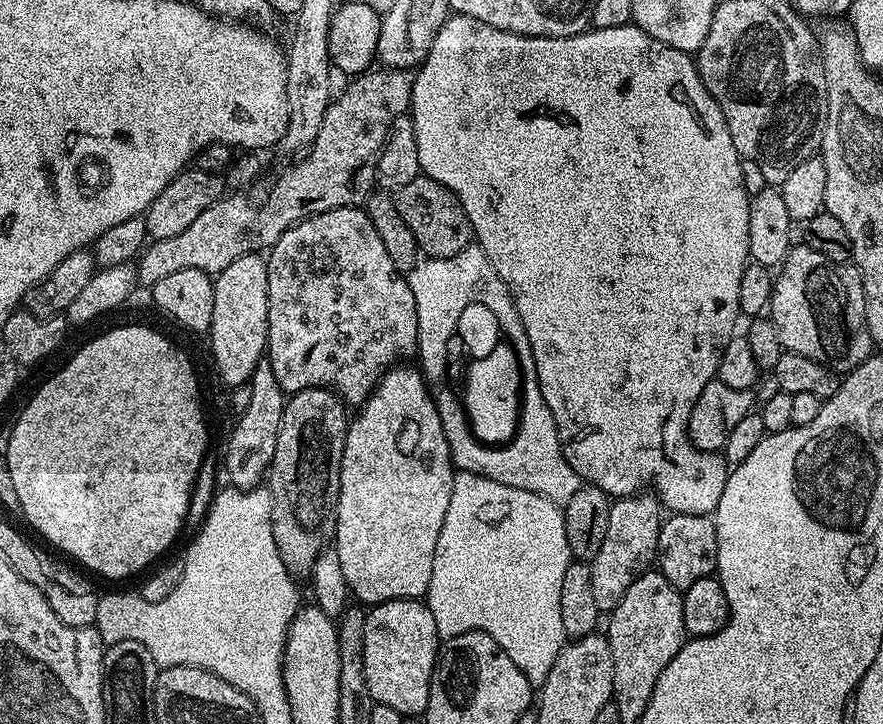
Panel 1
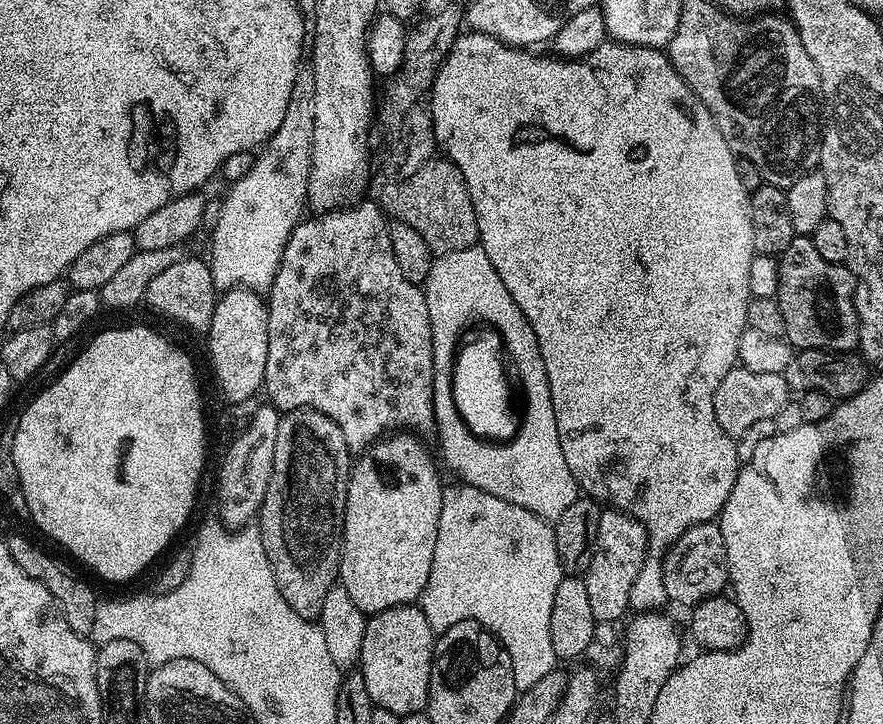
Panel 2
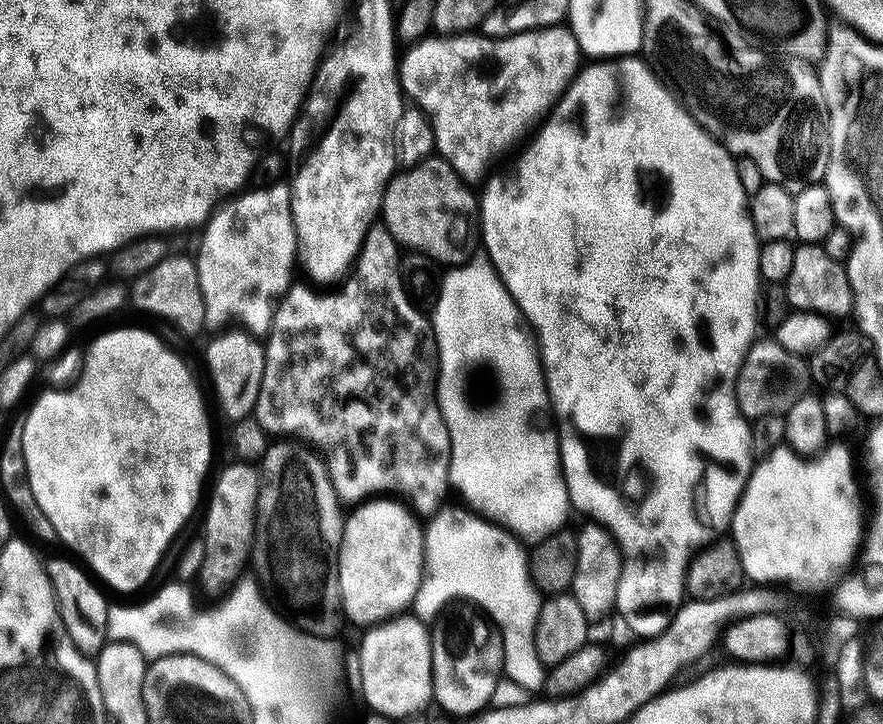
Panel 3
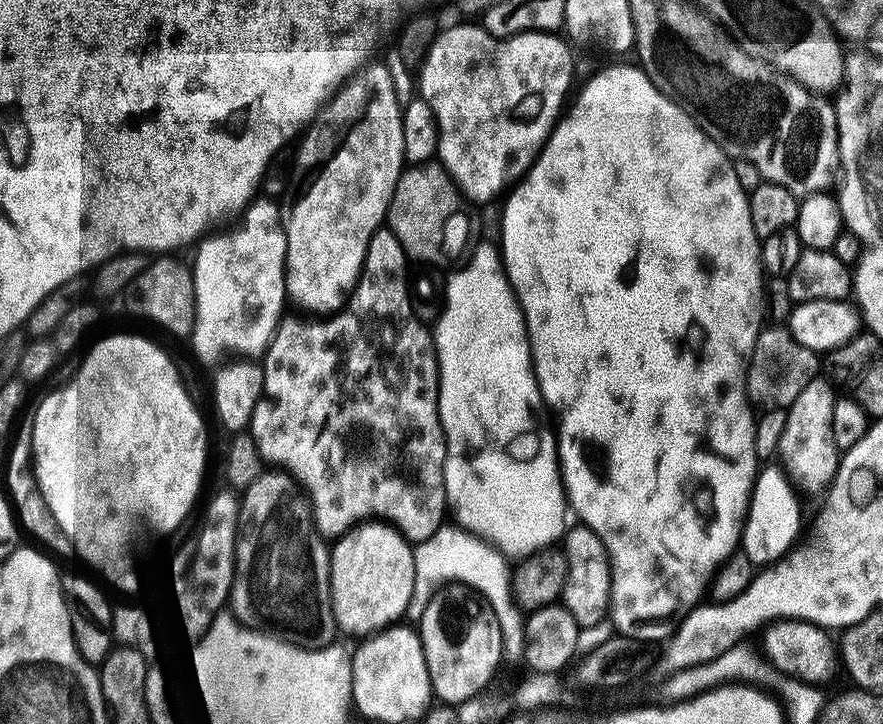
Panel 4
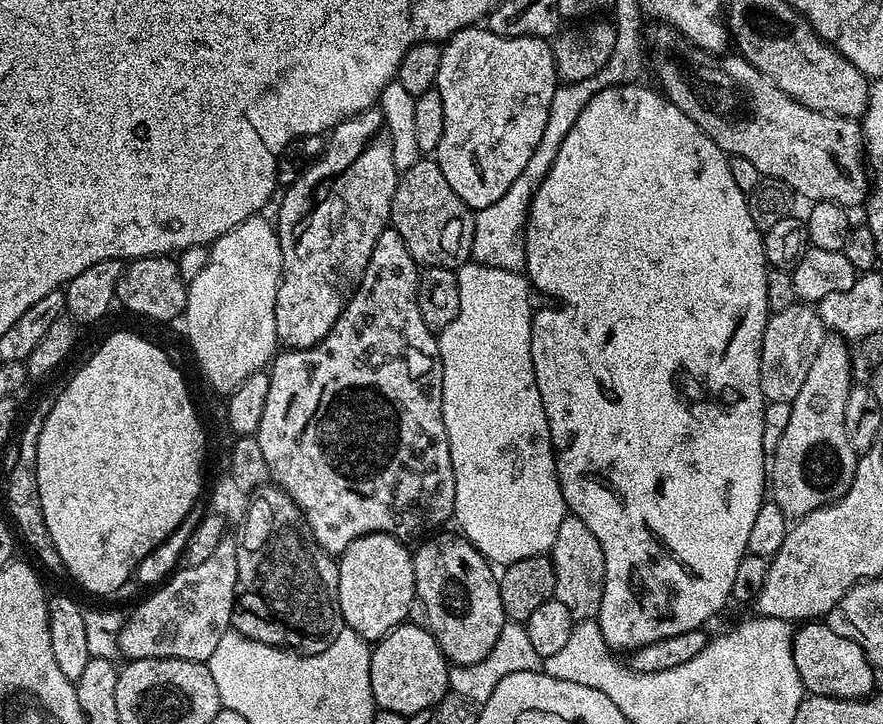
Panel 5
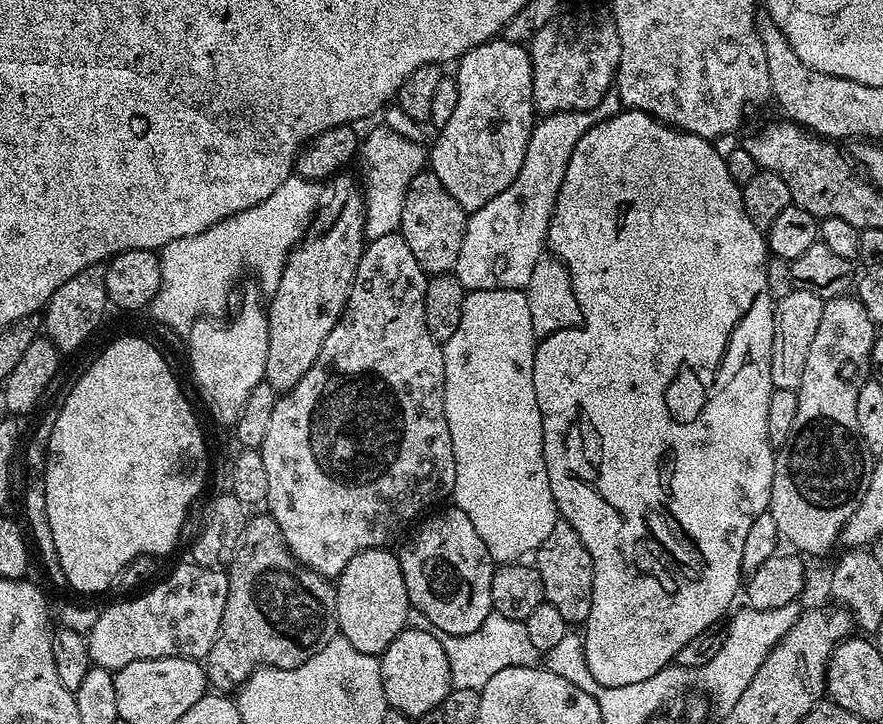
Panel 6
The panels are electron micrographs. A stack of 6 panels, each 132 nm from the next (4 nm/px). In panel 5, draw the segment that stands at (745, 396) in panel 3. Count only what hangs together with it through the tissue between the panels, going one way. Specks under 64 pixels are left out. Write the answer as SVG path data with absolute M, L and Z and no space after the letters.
M797 302L791 304L786 310L773 312L769 315L760 347L760 390L768 404L774 402L792 403L798 390L802 390L802 382L806 382L806 373L810 370L810 366L814 366L814 354L818 354L818 346L822 346L825 335L825 326L821 323L815 307L809 306L807 303Z

